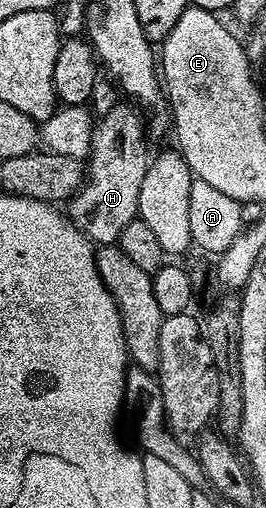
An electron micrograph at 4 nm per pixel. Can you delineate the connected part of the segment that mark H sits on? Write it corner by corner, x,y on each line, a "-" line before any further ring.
117,104
109,114
95,122
86,180
66,205
68,220
97,246
117,244
126,223
138,217
138,191
142,191
142,179
146,179
150,152
144,138
144,121
135,113
137,110
128,105

